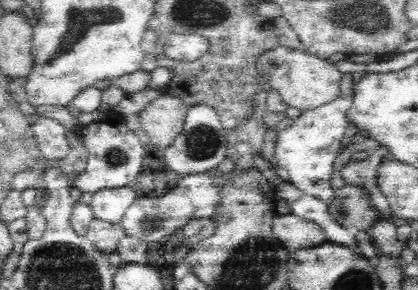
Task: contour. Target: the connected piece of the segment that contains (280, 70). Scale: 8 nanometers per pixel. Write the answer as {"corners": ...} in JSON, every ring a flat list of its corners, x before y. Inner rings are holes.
{"corners":[[279,47,269,51,257,63,257,72,278,91,282,101,300,113,320,109,320,106,336,101,342,92,342,76,338,69,326,59,290,48]]}

